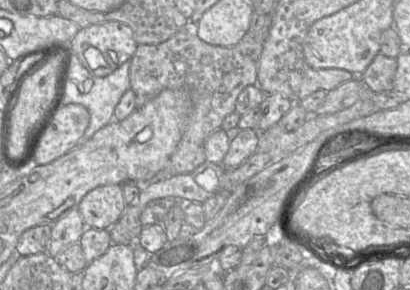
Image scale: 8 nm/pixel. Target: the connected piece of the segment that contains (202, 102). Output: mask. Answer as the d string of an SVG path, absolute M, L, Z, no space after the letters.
M188 20L178 32L164 42L159 44L138 44L130 60L130 89L136 95L137 108L142 107L164 89L185 91L191 99L191 116L188 118L186 130L167 166L155 176L153 181L190 173L203 164L206 161L204 145L207 138L221 128L226 116L235 111L236 101L242 90L247 86L257 85L258 59L263 50L263 43L260 40L254 40L246 33L236 45L222 47L202 41L197 32L197 23Z

